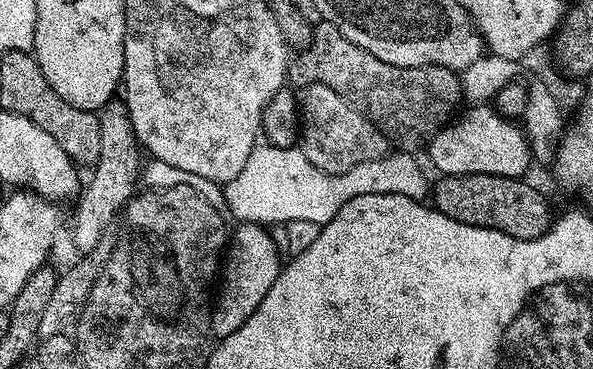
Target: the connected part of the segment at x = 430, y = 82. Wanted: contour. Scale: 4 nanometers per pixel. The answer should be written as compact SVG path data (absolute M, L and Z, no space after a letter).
M323 20L313 25L311 44L299 51L289 61L287 81L293 87L297 86L296 88L303 88L315 82L321 82L330 88L334 88L334 92L338 92L338 96L342 96L347 102L351 102L360 113L365 114L376 127L383 130L389 143L396 145L397 142L400 145L397 147L404 152L423 151L432 141L432 137L443 126L448 125L450 119L457 113L456 105L462 102L464 93L460 83L460 74L457 71L445 66L402 68L394 64L386 64L386 60L378 60L378 56L370 56L370 52L358 48L358 44L354 44L341 36L338 28L334 28L334 24Z

